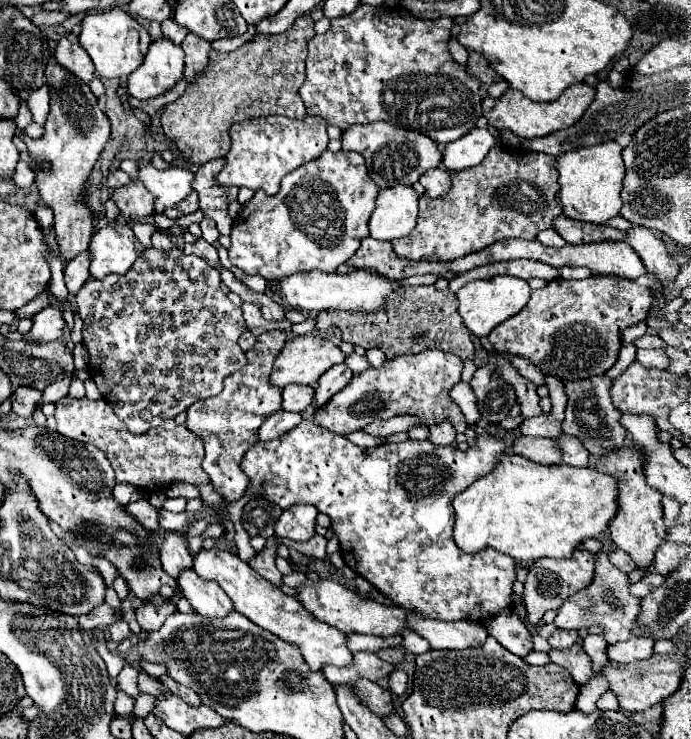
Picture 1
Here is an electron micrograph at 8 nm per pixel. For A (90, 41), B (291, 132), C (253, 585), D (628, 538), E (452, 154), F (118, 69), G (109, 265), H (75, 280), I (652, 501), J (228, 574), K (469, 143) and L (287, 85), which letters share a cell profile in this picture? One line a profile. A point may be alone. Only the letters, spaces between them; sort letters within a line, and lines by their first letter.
A F
B
C J
D I
E K
G
H
L

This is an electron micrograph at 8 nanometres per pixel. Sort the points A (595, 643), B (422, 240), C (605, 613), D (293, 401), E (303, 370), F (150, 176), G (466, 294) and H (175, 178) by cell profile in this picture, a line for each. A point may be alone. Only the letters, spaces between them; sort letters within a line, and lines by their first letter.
A
B
C
D
E
F H
G

